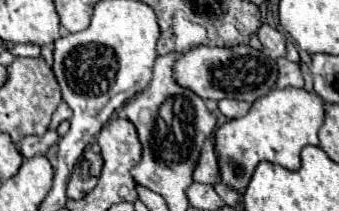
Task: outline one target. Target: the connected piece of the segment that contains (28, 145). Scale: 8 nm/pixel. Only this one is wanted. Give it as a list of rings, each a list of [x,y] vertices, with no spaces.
[[[48,131],[48,133],[44,133],[44,135],[40,135],[40,137],[36,137],[36,135],[24,137],[24,141],[20,143],[18,151],[20,151],[20,155],[22,155],[24,159],[30,159],[30,157],[34,157],[34,155],[46,153],[52,145],[58,143],[58,139],[60,139],[60,137],[58,137],[56,131]]]

